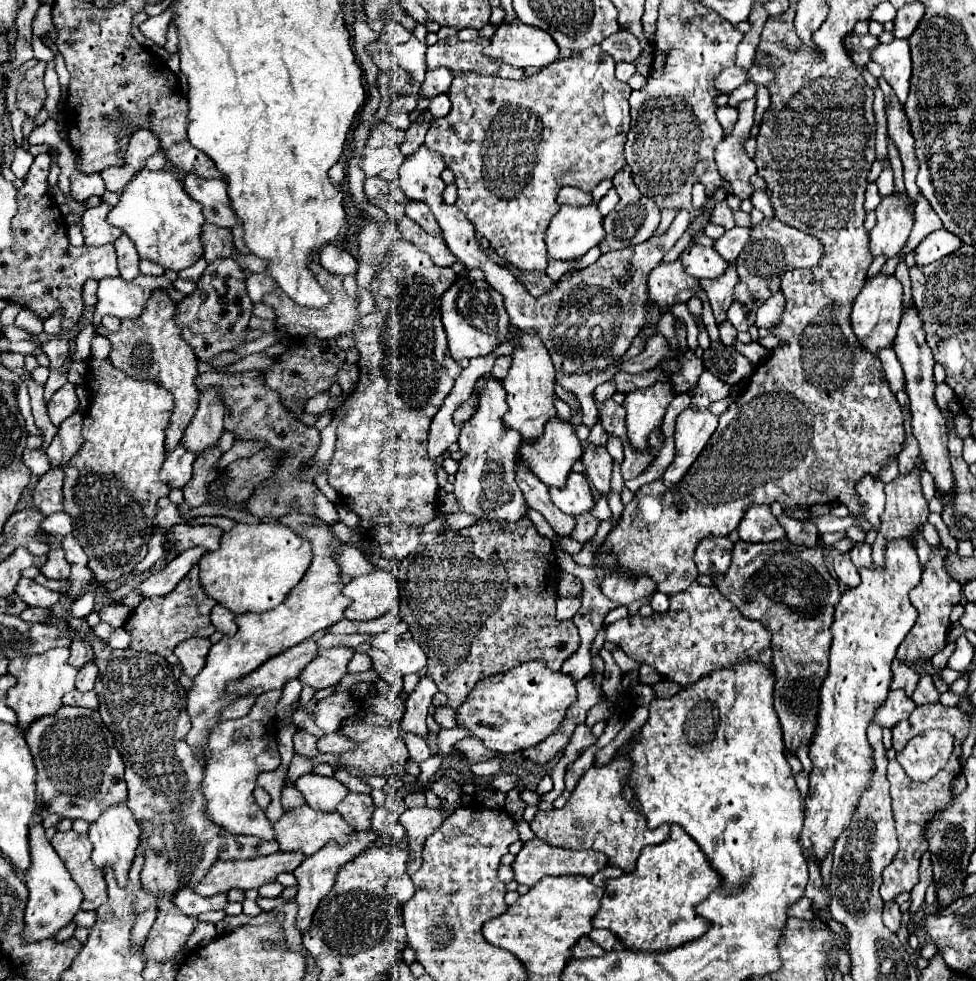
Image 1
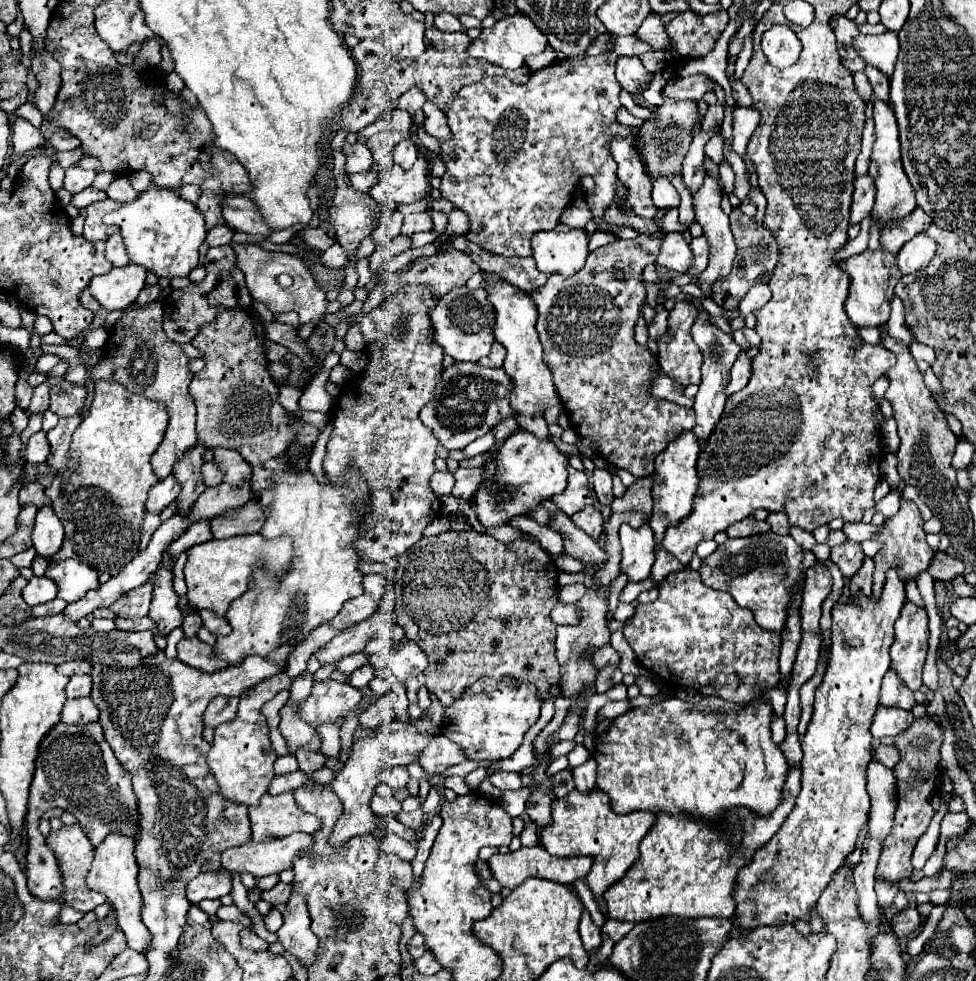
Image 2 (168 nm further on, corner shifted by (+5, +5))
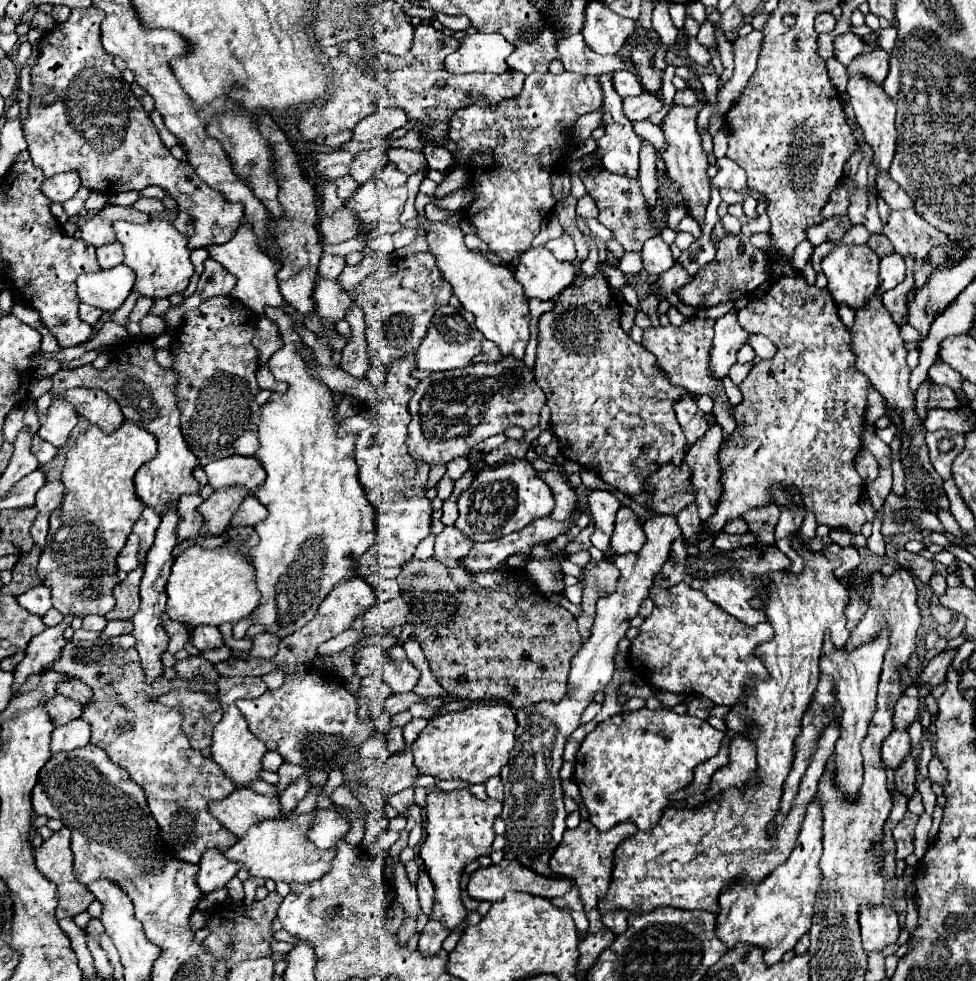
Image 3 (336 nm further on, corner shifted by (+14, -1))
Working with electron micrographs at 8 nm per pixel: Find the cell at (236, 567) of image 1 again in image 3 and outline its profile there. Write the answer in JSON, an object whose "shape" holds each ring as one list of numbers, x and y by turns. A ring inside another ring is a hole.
{"shape":[[231,541,217,549,205,549,193,545,185,549,171,567,171,577,167,581,167,615,173,621,189,625,215,625,221,621,241,621,251,615,259,601,259,591,255,587,253,567,241,553,241,543]]}

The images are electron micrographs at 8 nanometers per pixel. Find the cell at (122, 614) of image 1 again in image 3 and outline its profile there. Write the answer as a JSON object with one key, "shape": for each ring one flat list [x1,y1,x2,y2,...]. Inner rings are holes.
{"shape":[[87,615,83,619,83,629,87,631,101,631,107,625,107,619,101,615]]}

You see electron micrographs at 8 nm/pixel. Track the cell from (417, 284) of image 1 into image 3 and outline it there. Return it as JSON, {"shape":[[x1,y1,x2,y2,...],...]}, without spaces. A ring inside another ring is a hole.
{"shape":[[407,355,405,359,395,359,387,369,385,385,379,389,375,417,368,418,366,411,361,410,353,417,343,419,337,429,341,437,343,435,357,437,355,461,359,467,359,483,363,485,367,499,377,511,375,545,359,559,361,577,377,573,383,567,401,567,413,557,417,543,431,533,433,509,431,509,431,501,425,497,429,467,421,467,421,463,417,463,409,455,407,425,411,421,411,415,407,405,419,383,419,379,411,375,415,369,417,369,415,355]]}

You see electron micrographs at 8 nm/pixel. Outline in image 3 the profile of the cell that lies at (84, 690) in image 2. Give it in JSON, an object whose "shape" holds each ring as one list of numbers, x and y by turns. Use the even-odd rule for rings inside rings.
{"shape":[[57,693,53,699,47,701,47,713,51,715,55,725,65,725,71,719,81,717,81,703,73,703,73,699]]}

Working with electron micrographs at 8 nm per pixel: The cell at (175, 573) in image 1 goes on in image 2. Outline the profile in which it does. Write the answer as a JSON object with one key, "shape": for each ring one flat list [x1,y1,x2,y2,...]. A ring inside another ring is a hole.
{"shape":[[200,519,200,521,196,521,194,525,190,525,188,531,186,531,184,535,180,535,180,537,170,545,168,553,176,559,176,557,178,557,182,551,186,551,188,547,198,545,198,543,204,543,204,541,210,541,210,539,214,537,212,531,210,531,210,521,212,521,212,519]]}

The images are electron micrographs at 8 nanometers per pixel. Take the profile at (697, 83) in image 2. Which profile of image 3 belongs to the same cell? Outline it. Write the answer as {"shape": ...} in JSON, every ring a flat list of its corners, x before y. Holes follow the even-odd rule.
{"shape":[[643,91,641,95,637,97,627,97,623,99,623,109,625,109,625,115,631,119,631,121,643,121,647,119,649,115,661,111,663,107,663,99,659,95,649,95,649,91]]}

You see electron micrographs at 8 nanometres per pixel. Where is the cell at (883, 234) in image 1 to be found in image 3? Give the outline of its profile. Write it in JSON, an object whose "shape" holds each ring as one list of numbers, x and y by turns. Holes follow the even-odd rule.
{"shape":[[849,75,847,93,849,93,851,105,853,105,855,117,857,117,859,125,865,131,865,141,873,149,869,165,877,167,877,173,889,171,893,155,895,155,895,139,897,139,897,131,895,131,895,105,893,105,893,101,889,101,889,97,885,95,881,85,875,85,875,83,867,81,863,75]]}

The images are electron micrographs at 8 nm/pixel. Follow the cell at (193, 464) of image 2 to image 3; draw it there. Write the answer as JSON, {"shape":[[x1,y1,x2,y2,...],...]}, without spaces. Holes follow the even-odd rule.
{"shape":[[169,503,169,511,165,515,161,515,161,525,155,533,155,543,153,547,149,549,147,553,147,559,145,559,145,575,141,579,141,607,139,607,139,613,133,617,133,625,135,625,135,639,137,639,137,653,141,657,141,665,143,665,143,671,147,675,149,681,157,679,161,675,161,653,165,651,167,643,169,643,169,635,163,627,163,621,161,621,161,615,165,615,165,607,167,607,167,593,165,593,165,585,167,585,167,579,169,579,169,571,171,571,171,565,173,565,173,547,179,543,177,541,177,523,179,523,179,515,177,515,177,503]]}

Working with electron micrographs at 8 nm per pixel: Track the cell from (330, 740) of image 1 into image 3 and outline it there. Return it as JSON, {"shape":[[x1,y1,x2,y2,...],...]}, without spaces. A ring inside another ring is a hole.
{"shape":[[405,693,405,695,391,695,387,701,385,701,385,713,387,715,395,715,395,713,401,713,405,709,409,709,409,705,413,701,421,701,415,693]]}

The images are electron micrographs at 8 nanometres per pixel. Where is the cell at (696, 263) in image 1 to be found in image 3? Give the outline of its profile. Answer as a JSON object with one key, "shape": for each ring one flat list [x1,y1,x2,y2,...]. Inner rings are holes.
{"shape":[[651,237,643,245,643,267,651,275,661,275,673,265,671,249,661,237]]}

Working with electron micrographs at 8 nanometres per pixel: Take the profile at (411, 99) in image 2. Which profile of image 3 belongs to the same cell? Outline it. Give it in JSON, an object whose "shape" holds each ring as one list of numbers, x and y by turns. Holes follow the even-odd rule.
{"shape":[[401,107,381,109,357,123,357,127,353,129,353,141,371,141,381,135,389,135,391,131,403,127,405,123,407,115,405,111,401,111]]}

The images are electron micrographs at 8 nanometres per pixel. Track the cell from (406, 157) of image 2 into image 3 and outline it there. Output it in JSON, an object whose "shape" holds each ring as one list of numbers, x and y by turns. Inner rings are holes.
{"shape":[[387,165,387,171,381,171,379,179,383,179,389,187,397,187,397,185,403,185,407,181,407,175,401,173,401,171,397,171,397,167]]}

